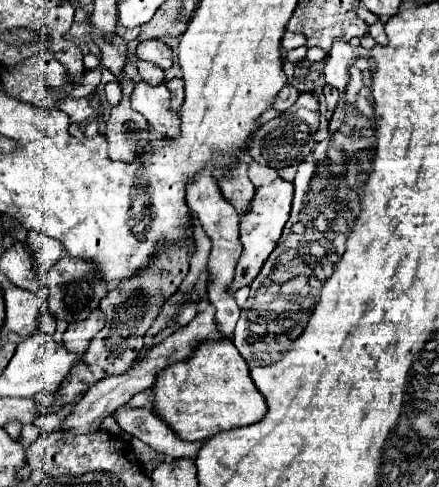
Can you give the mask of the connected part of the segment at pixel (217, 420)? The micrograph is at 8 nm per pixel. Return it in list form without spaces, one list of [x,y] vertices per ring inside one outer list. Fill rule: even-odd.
[[[229,338],[201,342],[183,362],[161,370],[151,390],[157,416],[187,442],[255,424],[267,414],[267,404],[251,382],[247,364]]]

